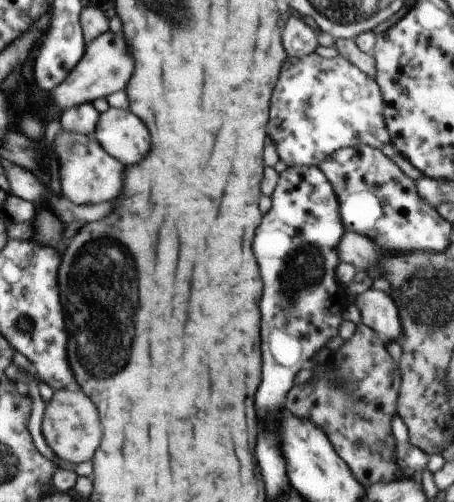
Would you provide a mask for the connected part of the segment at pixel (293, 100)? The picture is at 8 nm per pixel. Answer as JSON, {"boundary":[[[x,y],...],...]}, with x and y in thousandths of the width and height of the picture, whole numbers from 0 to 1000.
{"boundary":[[[694,104],[663,118],[632,116],[623,124],[597,191],[588,267],[606,287],[615,317],[632,333],[703,333],[716,315],[742,299],[793,289],[841,297],[863,283],[848,245],[841,185],[826,155],[789,139],[747,108],[738,116],[709,116]]]}

